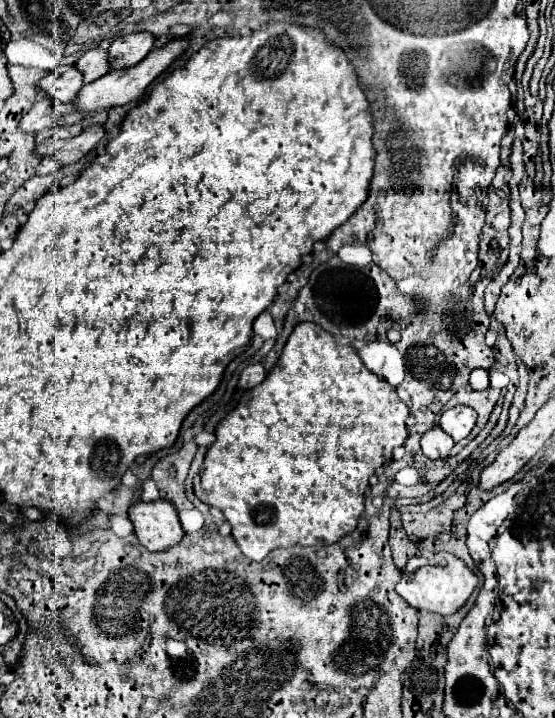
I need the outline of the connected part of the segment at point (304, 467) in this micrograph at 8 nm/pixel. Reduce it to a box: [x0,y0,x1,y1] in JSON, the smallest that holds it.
[194,322,408,560]

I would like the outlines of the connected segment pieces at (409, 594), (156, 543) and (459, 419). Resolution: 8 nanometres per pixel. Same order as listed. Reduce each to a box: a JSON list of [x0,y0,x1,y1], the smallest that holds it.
[[396,552,478,616],[130,498,184,552],[440,406,476,442]]

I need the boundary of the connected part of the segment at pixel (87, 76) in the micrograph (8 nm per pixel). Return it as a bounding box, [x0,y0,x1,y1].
[74,48,108,84]

